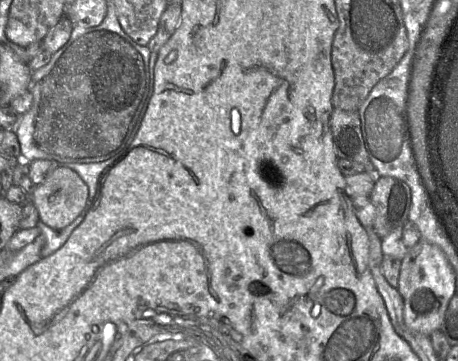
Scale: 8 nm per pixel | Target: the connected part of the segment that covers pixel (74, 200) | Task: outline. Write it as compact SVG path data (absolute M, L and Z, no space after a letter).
M65 166L57 167L30 195L39 221L61 230L83 211L88 200L88 187L81 177Z

